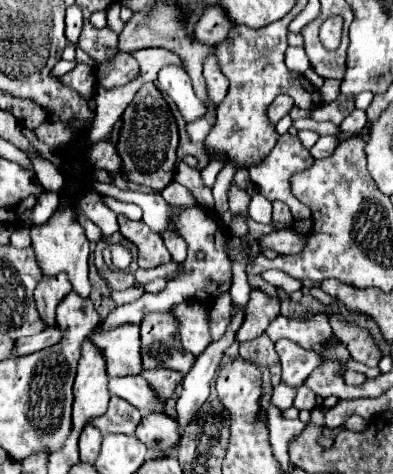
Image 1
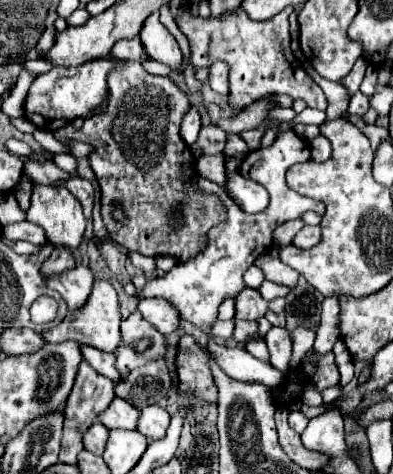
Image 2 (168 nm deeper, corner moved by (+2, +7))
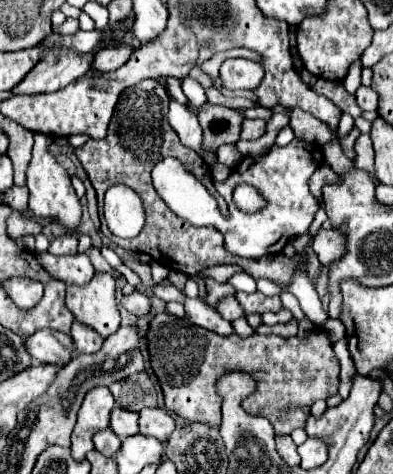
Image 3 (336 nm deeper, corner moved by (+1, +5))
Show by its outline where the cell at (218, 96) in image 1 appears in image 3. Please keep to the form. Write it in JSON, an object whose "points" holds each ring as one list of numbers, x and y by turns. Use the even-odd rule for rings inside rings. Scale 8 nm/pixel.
{"points":[[227,59,221,65,221,79,225,89,247,89,253,91,263,79,263,67,249,59]]}

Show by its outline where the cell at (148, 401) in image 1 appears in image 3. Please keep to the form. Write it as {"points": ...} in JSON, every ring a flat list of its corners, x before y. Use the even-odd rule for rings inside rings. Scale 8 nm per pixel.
{"points":[[79,321,71,325,71,337,75,341,77,353,95,353,103,345,103,339,99,337,99,333]]}

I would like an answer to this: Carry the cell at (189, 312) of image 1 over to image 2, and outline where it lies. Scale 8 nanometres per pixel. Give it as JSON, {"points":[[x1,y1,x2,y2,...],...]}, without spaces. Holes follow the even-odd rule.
{"points":[[142,299,138,311,164,335,180,331,180,311,168,299]]}

